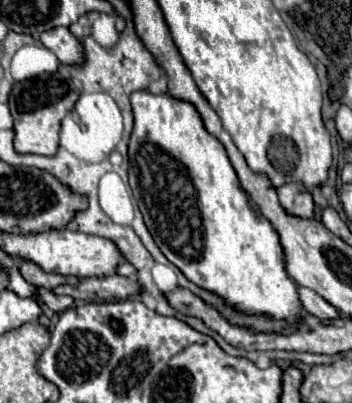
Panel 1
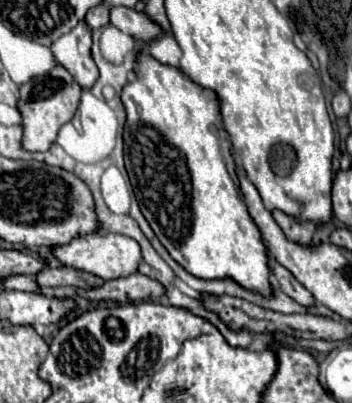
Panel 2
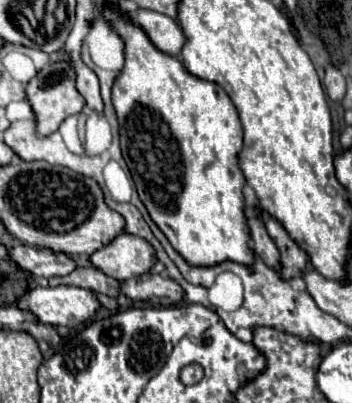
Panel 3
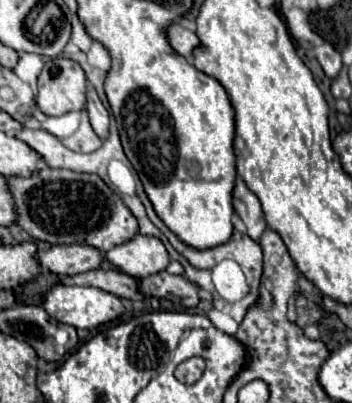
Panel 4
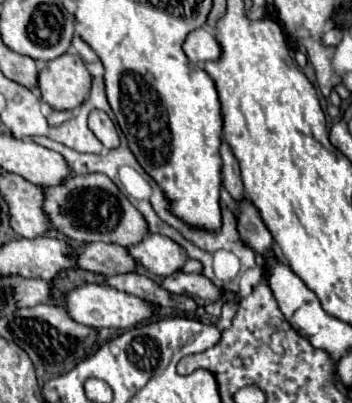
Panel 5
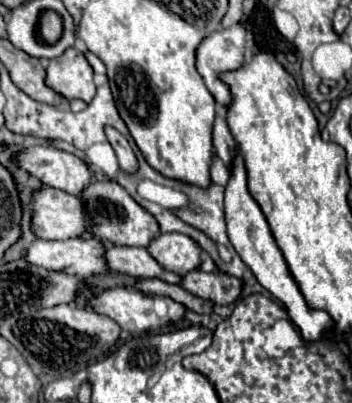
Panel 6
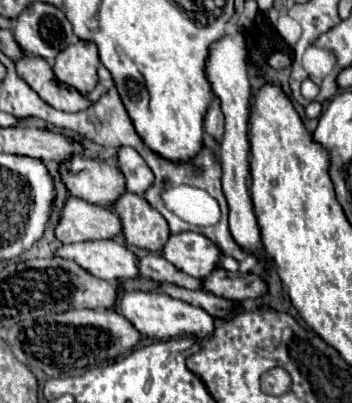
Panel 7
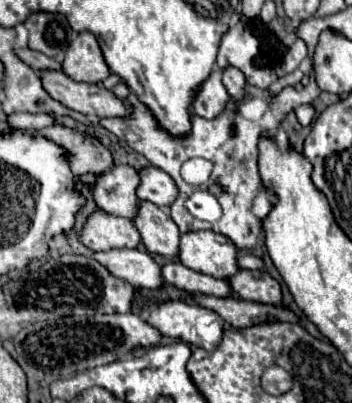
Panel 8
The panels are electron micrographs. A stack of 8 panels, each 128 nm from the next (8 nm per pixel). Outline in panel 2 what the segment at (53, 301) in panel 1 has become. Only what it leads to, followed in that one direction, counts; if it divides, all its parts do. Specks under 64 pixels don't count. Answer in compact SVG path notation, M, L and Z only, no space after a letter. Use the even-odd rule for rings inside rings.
M14 274L14 276L6 276L2 280L2 286L6 290L22 290L22 292L38 292L38 284L36 280L32 280L32 276L24 276L24 274Z

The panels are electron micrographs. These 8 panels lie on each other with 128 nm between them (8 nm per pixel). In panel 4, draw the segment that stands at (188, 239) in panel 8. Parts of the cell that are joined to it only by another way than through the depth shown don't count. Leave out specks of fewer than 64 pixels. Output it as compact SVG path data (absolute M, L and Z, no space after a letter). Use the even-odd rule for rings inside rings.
M138 234L134 240L126 244L112 248L106 254L106 258L118 270L136 278L158 274L166 270L170 264L166 246L156 236L142 236L142 234Z

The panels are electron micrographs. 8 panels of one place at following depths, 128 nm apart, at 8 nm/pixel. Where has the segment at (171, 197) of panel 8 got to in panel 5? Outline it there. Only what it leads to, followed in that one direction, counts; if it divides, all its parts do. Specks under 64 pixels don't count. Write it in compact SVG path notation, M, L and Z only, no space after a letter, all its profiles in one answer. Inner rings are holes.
M100 110L90 112L90 116L88 116L88 126L90 126L90 130L96 134L96 138L98 138L106 148L118 148L118 146L120 146L118 132L116 132L112 120L110 120L104 112L100 112Z

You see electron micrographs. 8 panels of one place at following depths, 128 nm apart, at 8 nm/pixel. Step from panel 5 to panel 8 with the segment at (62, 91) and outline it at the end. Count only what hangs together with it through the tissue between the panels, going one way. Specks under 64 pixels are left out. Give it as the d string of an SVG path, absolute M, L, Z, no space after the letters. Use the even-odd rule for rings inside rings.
M80 32L76 40L72 40L66 50L62 68L76 82L98 84L110 76L110 68L92 32Z

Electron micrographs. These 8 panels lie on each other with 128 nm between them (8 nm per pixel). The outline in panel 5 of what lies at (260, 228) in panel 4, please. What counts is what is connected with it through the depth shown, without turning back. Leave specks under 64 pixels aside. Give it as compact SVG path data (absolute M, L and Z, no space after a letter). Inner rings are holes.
M222 142L222 146L220 146L220 156L222 156L224 188L232 194L234 200L244 198L244 184L242 184L242 178L240 178L240 166L238 166L238 160L236 160L232 148L226 142Z

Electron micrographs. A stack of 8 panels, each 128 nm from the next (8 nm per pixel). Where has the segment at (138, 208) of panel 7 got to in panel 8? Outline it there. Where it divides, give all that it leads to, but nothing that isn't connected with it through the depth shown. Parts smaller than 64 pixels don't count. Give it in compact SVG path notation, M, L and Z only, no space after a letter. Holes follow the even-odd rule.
M140 202L140 214L134 224L140 230L142 244L150 254L160 254L164 258L178 256L180 230L164 208L152 202Z

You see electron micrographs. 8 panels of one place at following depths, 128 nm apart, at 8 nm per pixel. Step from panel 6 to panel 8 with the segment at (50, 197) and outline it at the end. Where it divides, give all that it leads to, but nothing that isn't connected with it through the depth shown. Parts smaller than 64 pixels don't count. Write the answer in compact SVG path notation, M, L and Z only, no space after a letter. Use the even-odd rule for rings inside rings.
M98 210L86 222L80 240L94 252L108 252L114 248L138 248L140 232L132 220Z

